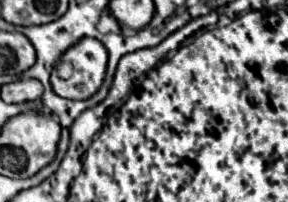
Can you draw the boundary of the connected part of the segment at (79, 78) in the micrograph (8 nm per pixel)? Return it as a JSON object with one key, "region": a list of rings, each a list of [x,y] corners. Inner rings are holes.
{"region":[[[82,38],[64,52],[62,62],[70,62],[74,72],[68,80],[62,80],[58,72],[52,72],[50,82],[54,92],[62,98],[86,100],[102,86],[108,64],[108,50],[96,38]]]}

